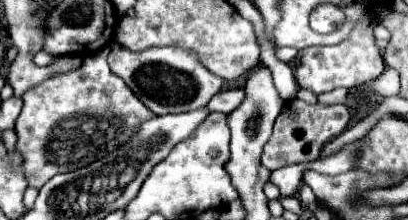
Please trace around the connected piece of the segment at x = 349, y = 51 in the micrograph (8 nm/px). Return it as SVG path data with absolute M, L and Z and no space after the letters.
M364 20L364 22L356 24L356 28L350 32L350 36L344 42L340 42L338 46L310 46L310 48L300 50L294 58L296 82L302 88L322 94L322 92L330 92L338 86L354 88L354 86L364 86L364 84L376 80L386 70L386 64L382 60L378 46L374 44L374 34L372 34L374 24L376 24L374 20Z

